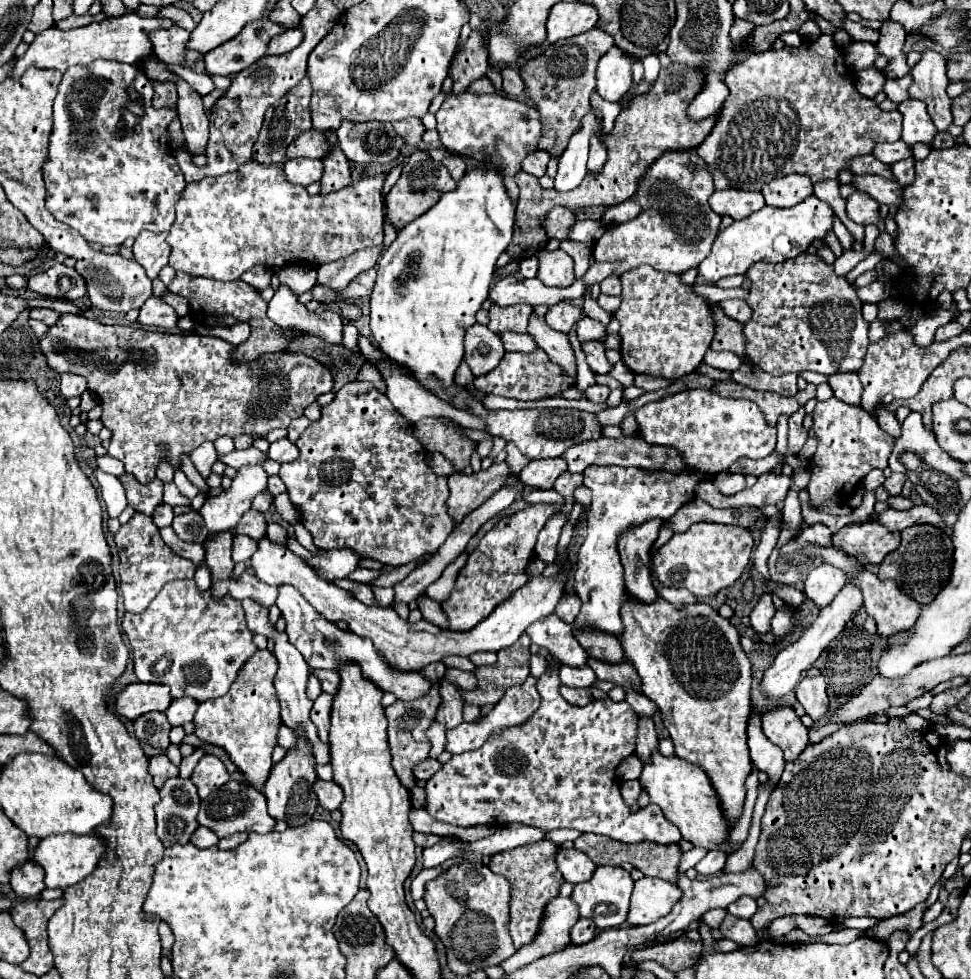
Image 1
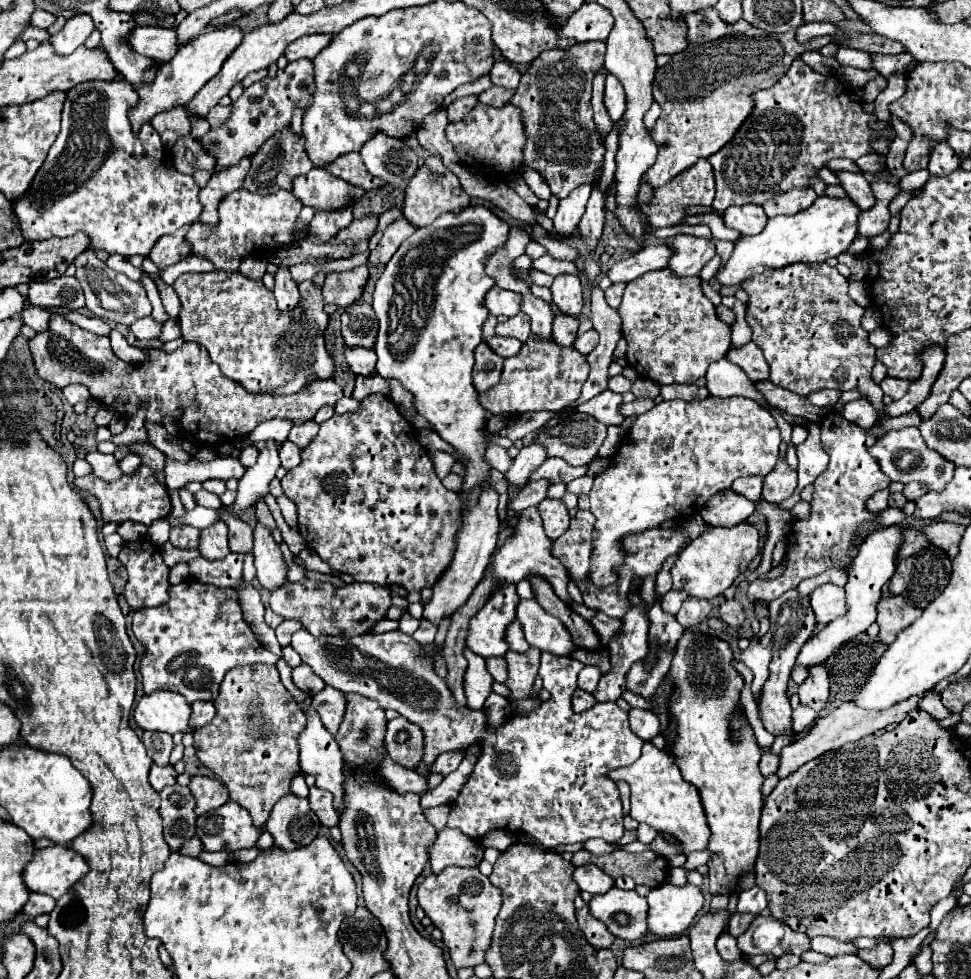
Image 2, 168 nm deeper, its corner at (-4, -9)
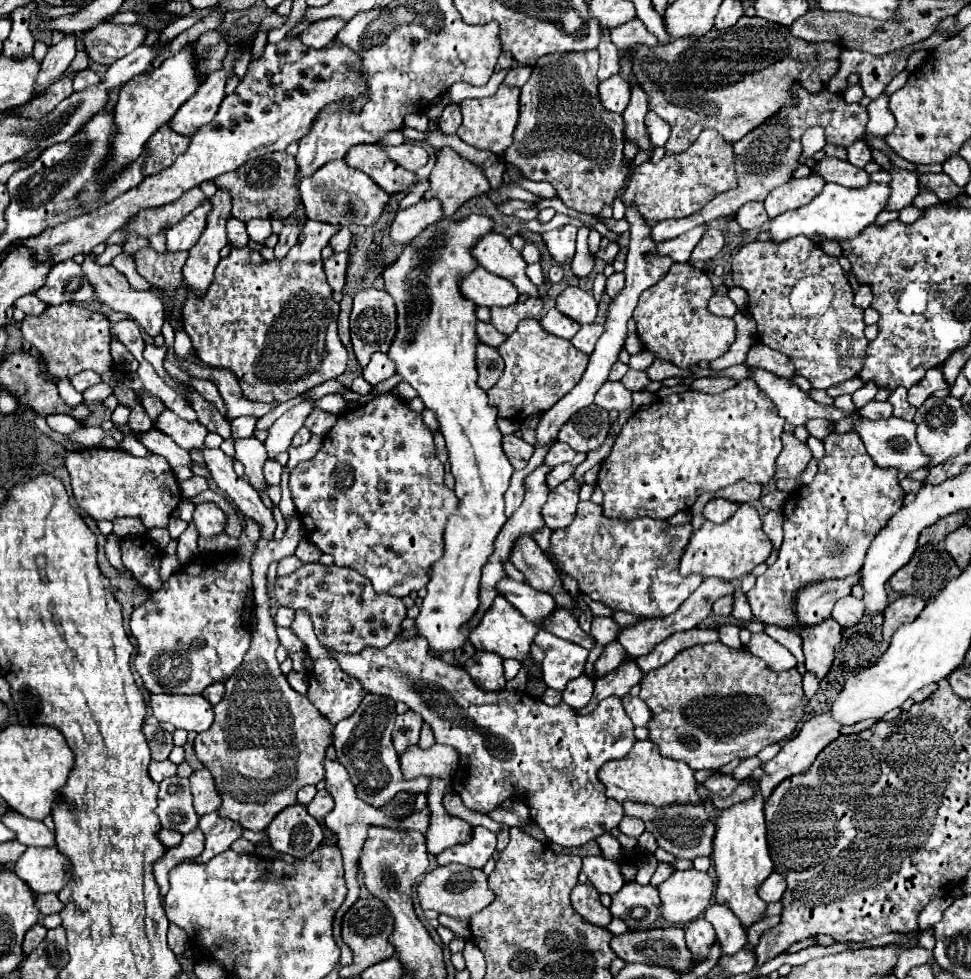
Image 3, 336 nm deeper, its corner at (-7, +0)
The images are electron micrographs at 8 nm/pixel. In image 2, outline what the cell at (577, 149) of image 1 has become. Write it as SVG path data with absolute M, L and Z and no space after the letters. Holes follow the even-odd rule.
M583 184L581 188L575 188L569 198L559 202L557 216L553 218L553 232L559 238L567 238L577 230L577 224L585 212L589 194L591 194L591 184Z

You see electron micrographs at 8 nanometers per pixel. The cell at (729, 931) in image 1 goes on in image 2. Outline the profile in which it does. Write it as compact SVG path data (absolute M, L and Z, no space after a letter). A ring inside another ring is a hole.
M733 914L731 916L731 922L729 922L729 934L731 936L739 936L739 934L743 934L747 928L749 928L749 924L755 920L755 914Z

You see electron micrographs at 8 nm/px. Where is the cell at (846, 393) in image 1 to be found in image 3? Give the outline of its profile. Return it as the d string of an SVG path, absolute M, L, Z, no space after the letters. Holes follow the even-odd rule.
M872 399L862 409L858 409L858 413L862 417L866 417L866 419L872 419L872 421L876 421L876 419L888 419L888 417L892 417L892 405L888 401L876 401L876 399Z

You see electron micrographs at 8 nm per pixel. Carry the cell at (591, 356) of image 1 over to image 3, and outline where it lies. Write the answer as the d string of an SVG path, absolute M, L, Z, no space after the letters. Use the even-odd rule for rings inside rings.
M628 369L628 373L622 377L622 383L624 383L630 391L640 391L640 389L644 389L644 387L650 383L650 379L648 379L648 375L646 375L644 371Z

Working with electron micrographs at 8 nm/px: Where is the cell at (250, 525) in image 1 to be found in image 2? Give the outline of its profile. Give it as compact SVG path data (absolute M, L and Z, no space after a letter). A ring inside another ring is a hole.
M229 512L219 514L221 520L229 526L229 550L231 552L251 552L253 548L253 530L249 524L241 522L237 516L231 516Z

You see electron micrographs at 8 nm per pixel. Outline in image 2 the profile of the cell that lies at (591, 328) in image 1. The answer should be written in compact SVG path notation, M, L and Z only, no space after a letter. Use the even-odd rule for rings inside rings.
M589 330L589 332L581 334L581 336L577 336L573 348L587 356L587 354L597 346L597 342L599 342L599 334L597 334L597 330Z

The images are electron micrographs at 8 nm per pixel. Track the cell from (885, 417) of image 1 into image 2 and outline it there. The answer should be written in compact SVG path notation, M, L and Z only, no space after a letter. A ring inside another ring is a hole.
M789 264L789 268L779 268L779 270L767 270L767 272L761 272L757 276L751 276L749 278L749 286L747 286L747 294L749 294L749 302L747 302L747 322L753 330L753 342L763 350L765 354L765 360L767 364L771 366L771 382L775 386L781 386L781 388L787 388L791 392L797 392L799 396L807 396L815 390L823 390L823 388L833 388L833 390L859 390L863 392L865 396L869 396L869 400L873 402L873 408L881 414L883 410L883 392L877 384L873 384L871 380L871 370L875 366L875 346L869 344L867 340L867 332L861 328L861 316L857 314L859 310L863 310L861 306L857 306L849 294L847 294L847 280L837 272L837 268L831 268L827 264Z

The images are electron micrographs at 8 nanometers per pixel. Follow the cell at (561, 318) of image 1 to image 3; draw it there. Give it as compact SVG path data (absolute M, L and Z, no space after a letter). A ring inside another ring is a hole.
M550 309L550 311L540 319L540 323L542 323L542 327L544 327L548 333L552 333L552 335L556 335L556 337L564 337L564 339L572 339L572 337L578 333L578 329L580 329L580 325L578 325L574 319L568 319L568 317L562 315L558 309Z

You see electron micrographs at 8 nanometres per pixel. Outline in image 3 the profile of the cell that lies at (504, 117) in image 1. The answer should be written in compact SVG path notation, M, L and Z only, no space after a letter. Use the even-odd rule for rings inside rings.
M500 85L498 93L492 97L484 97L484 99L466 99L462 101L462 125L458 127L456 135L476 147L476 149L486 149L492 151L498 157L504 157L504 151L512 145L512 135L518 123L518 95L520 89L518 87L506 87Z

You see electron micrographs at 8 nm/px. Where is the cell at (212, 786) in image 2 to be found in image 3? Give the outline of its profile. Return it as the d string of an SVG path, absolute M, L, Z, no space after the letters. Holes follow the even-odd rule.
M208 769L194 771L190 775L190 787L192 787L192 795L194 795L194 809L198 815L212 813L220 807L222 799L216 791L216 785L212 781L212 773Z

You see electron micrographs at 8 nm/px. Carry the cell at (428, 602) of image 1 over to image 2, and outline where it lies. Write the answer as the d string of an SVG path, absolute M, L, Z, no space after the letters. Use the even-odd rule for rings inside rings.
M465 648L465 658L469 662L465 678L463 678L467 706L473 708L473 710L481 710L487 696L493 692L493 682L495 680L485 666L485 658L473 654L469 648Z

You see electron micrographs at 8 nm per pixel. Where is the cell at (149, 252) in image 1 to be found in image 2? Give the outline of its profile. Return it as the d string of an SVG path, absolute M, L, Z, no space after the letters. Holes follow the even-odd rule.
M189 226L179 228L177 232L157 240L157 244L149 254L149 258L157 264L157 268L167 268L171 264L177 264L179 260L191 254L191 244L187 242L187 230Z

